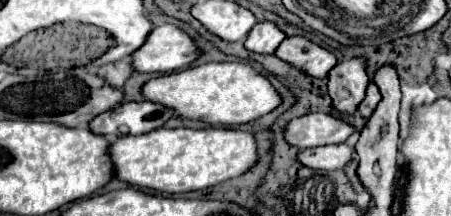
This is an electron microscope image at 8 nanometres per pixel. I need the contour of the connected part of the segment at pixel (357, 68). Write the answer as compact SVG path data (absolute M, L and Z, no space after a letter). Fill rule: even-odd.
M352 58L336 64L328 76L328 92L334 108L342 114L354 114L366 96L368 82L370 78L362 58Z

